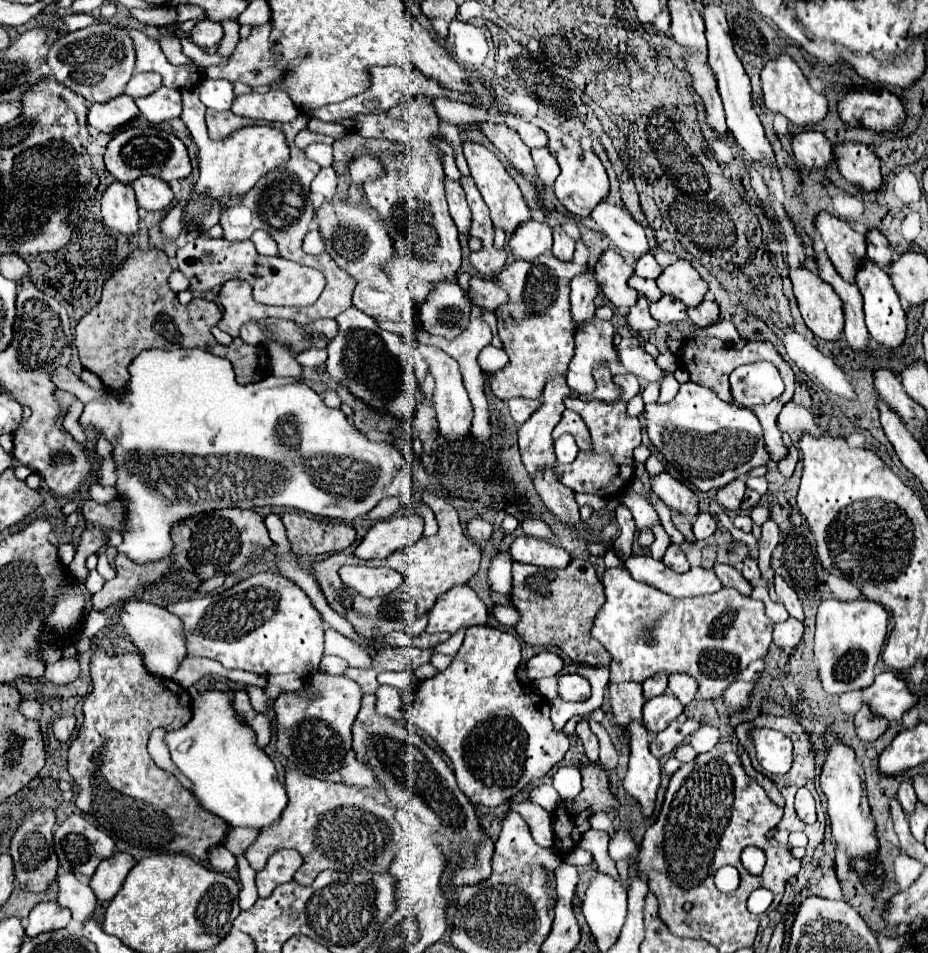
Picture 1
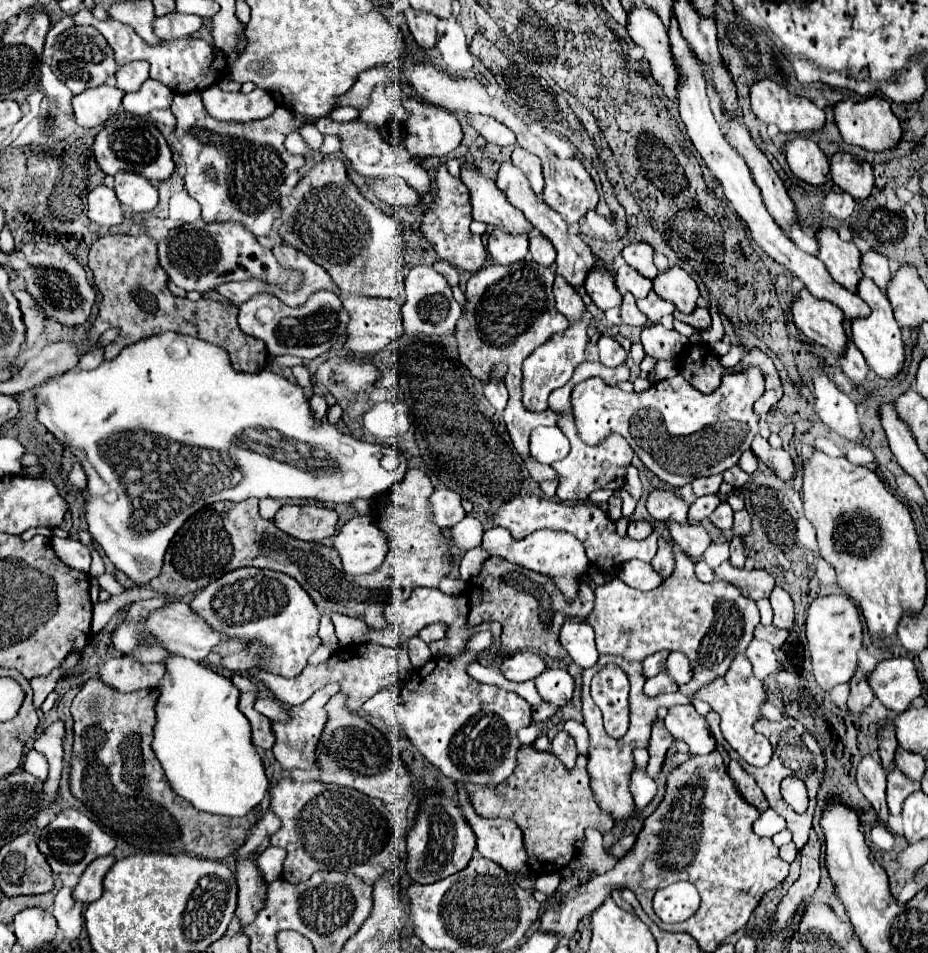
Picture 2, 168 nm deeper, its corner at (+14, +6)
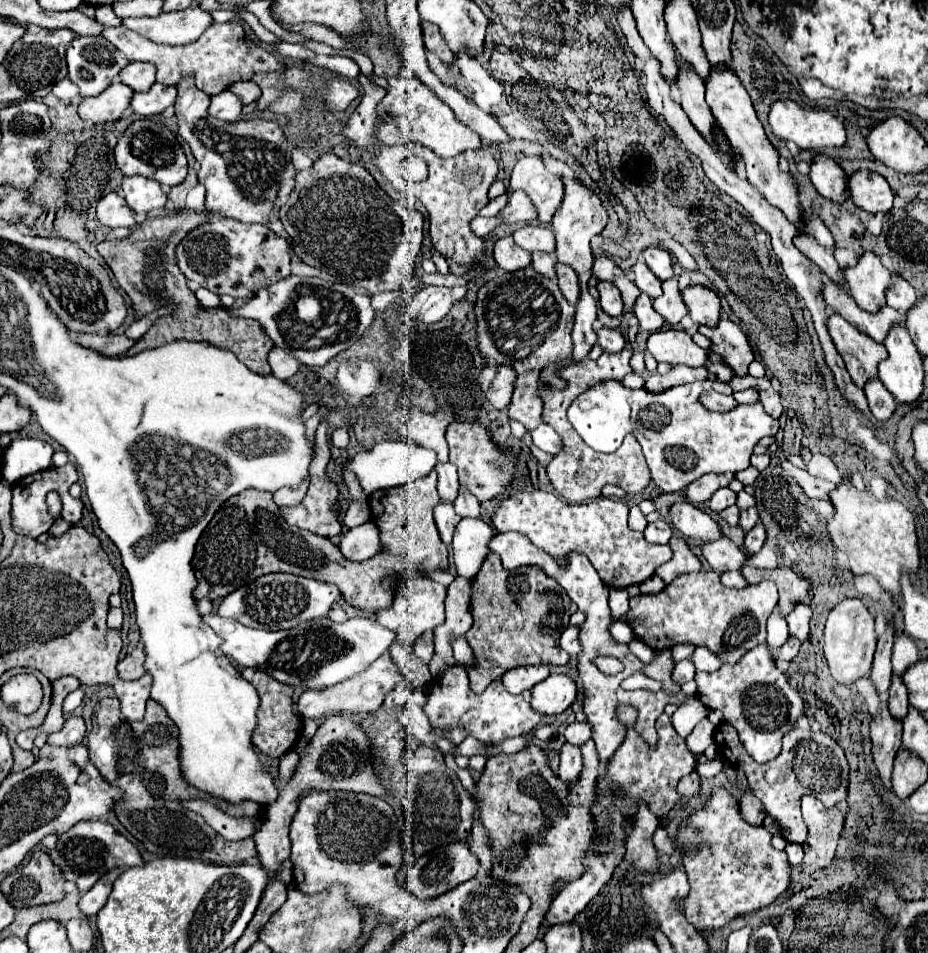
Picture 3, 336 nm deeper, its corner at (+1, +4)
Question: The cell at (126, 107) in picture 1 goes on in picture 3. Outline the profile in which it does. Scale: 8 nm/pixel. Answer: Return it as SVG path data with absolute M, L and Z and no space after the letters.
M114 82L102 94L94 98L84 98L78 108L78 114L84 122L94 122L94 124L116 122L130 106L132 94L134 92L130 90L130 86L122 82Z

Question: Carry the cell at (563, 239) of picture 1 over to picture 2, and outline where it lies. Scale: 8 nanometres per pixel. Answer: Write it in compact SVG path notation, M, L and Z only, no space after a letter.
M535 234L529 238L529 254L531 258L541 264L541 266L553 266L555 262L555 252L553 252L553 244L549 244L549 240L545 240L545 236Z

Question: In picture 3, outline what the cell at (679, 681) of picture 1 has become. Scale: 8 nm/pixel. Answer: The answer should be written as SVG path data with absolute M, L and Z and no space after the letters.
M702 646L694 650L694 654L692 654L690 660L694 662L694 666L696 666L698 672L714 672L714 670L718 670L722 666L720 658L716 658L710 650L706 650Z

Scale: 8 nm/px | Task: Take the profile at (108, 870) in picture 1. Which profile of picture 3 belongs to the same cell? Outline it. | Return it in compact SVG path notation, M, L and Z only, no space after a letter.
M114 868L114 870L110 870L106 876L102 876L82 898L80 898L80 910L82 910L82 914L84 916L94 916L104 904L106 904L106 900L108 900L108 896L110 896L110 892L112 892L112 884L114 884L114 880L120 876L120 868Z

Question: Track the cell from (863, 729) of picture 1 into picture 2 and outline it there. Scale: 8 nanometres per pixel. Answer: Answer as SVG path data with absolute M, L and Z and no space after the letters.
M861 668L853 674L851 678L851 694L849 694L849 710L853 714L861 714L865 706L869 706L873 702L873 690L869 688L869 682L867 682L867 672L863 672Z

